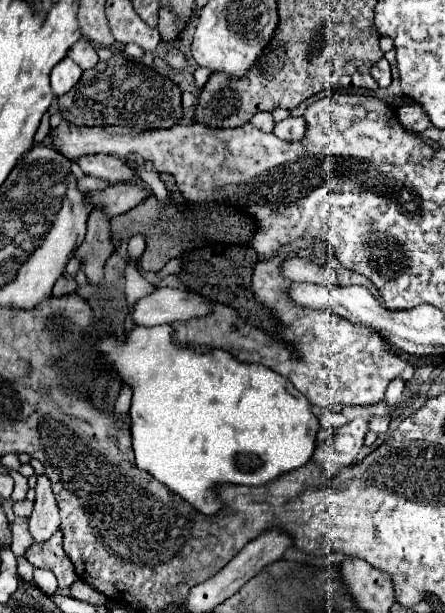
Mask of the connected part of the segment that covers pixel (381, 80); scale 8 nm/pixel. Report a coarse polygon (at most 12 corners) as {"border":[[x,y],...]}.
{"border":[[386,57],[376,61],[372,77],[380,87],[390,85],[390,63]]}

